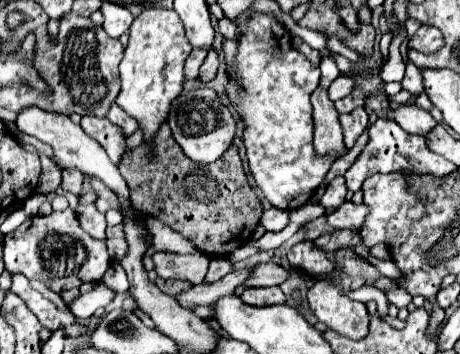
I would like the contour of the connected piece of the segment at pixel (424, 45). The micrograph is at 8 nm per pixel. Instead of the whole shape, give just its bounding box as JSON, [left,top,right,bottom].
[408,26,444,52]

